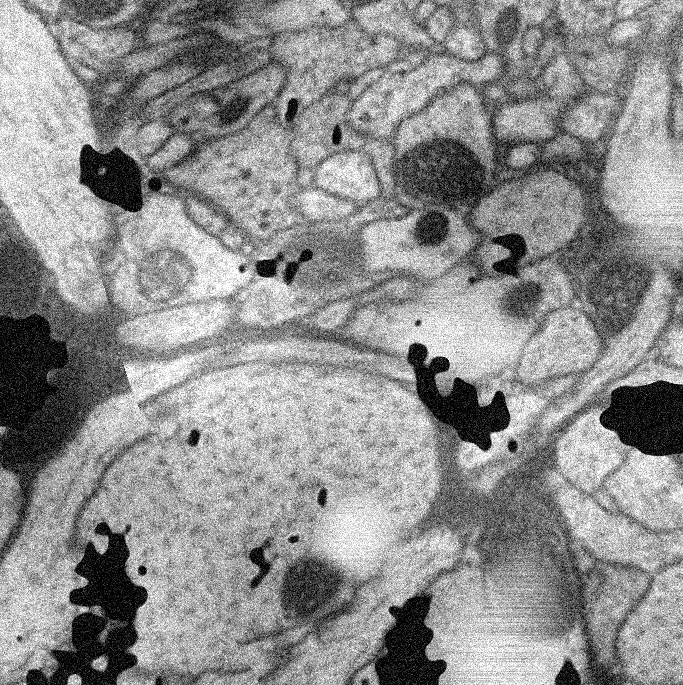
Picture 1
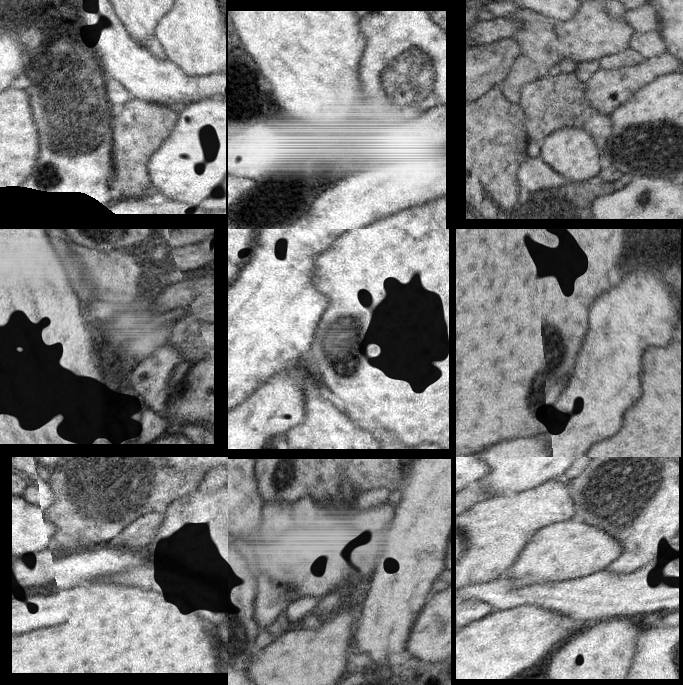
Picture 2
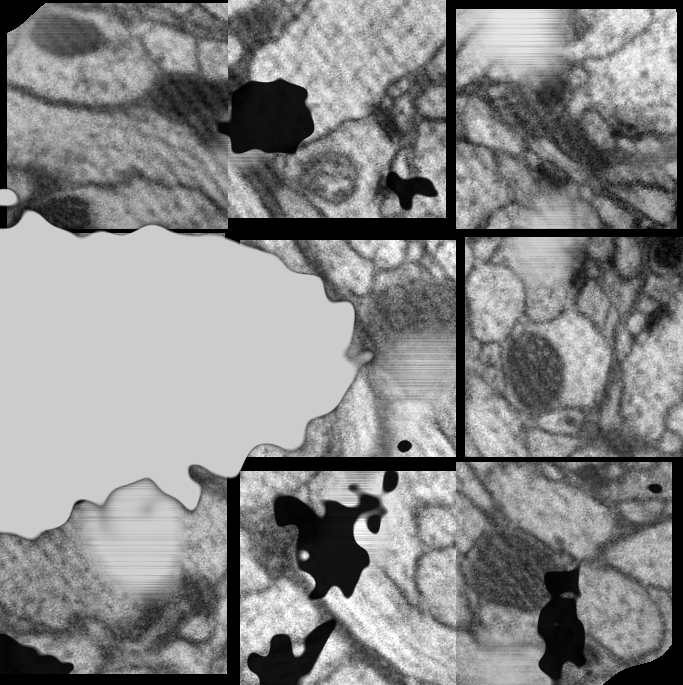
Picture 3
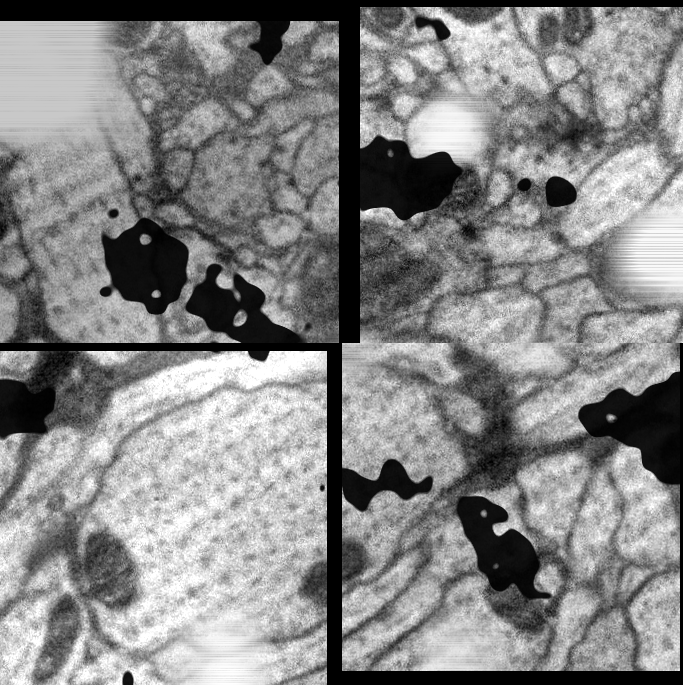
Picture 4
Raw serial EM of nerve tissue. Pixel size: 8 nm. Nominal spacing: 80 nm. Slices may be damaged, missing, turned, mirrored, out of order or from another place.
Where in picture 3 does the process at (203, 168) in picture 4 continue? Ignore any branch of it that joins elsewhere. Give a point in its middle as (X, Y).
(460, 188)

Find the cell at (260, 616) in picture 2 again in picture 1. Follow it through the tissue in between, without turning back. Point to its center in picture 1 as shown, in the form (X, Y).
(538, 121)

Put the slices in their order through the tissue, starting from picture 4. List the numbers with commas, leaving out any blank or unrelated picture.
4, 3, 2, 1

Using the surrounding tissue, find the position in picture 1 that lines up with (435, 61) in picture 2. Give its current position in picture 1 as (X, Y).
(195, 258)

